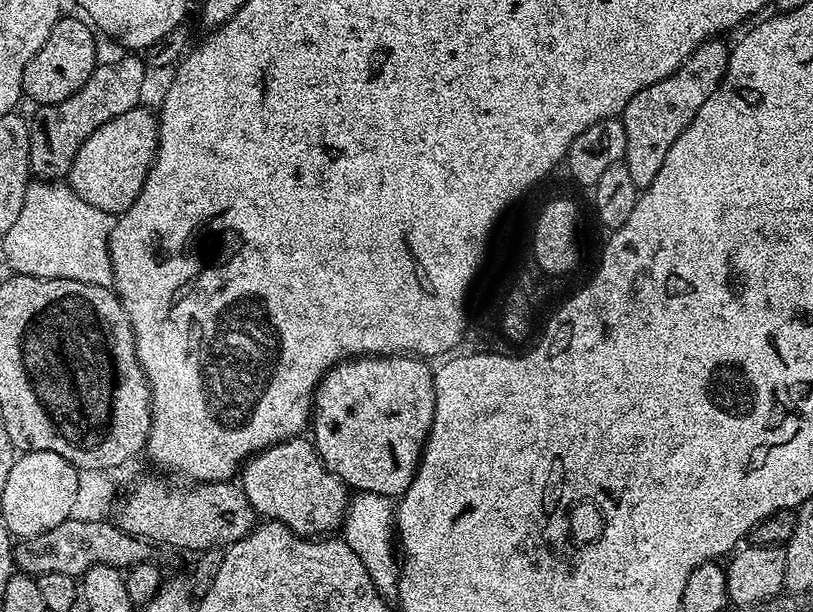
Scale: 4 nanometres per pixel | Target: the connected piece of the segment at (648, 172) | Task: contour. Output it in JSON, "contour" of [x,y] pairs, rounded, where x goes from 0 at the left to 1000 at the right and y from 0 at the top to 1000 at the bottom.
{"contour":[[[877,62],[863,69],[819,127],[804,134],[804,141],[795,141],[795,147],[785,147],[780,160],[768,176],[765,194],[770,212],[770,245],[765,266],[771,271],[775,291],[782,299],[784,309],[791,310],[804,297],[804,284],[814,278],[814,265],[819,265],[819,250],[829,232],[834,232],[834,219],[854,199],[854,186],[863,180],[863,167],[883,147],[895,106],[897,74],[889,72],[889,64]]]}

